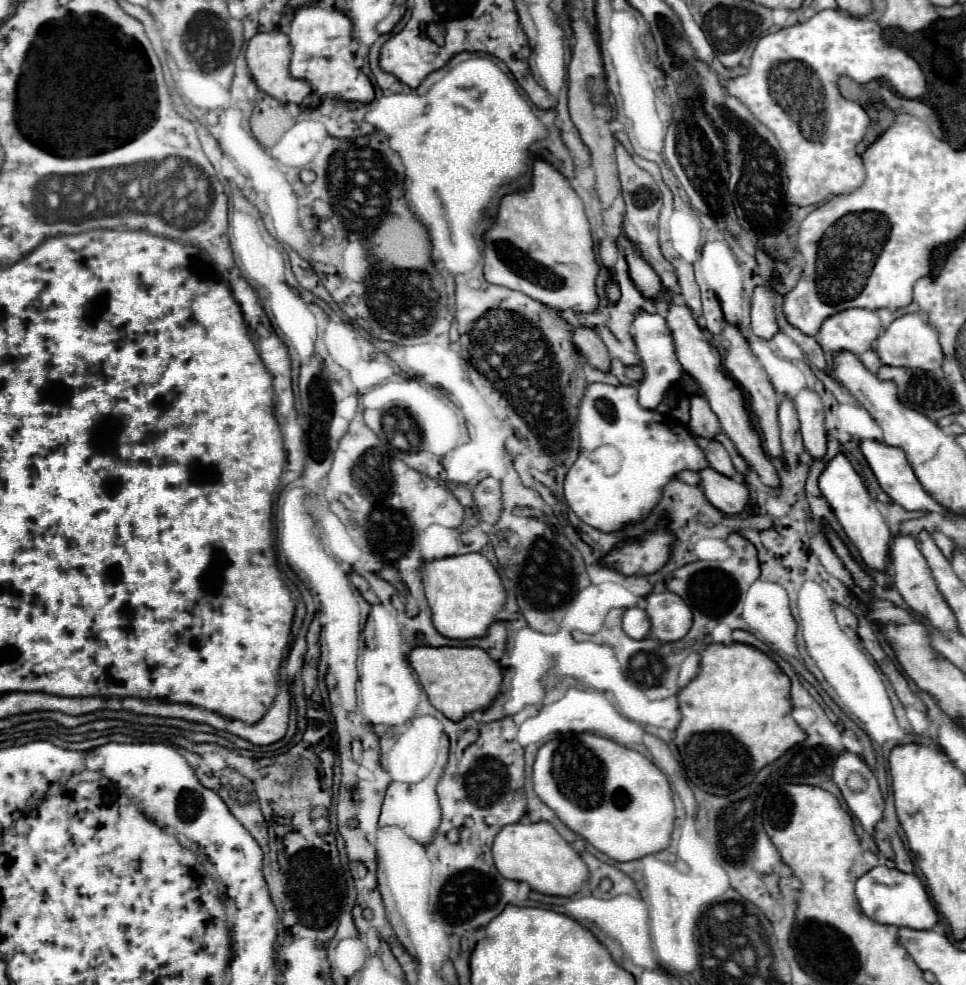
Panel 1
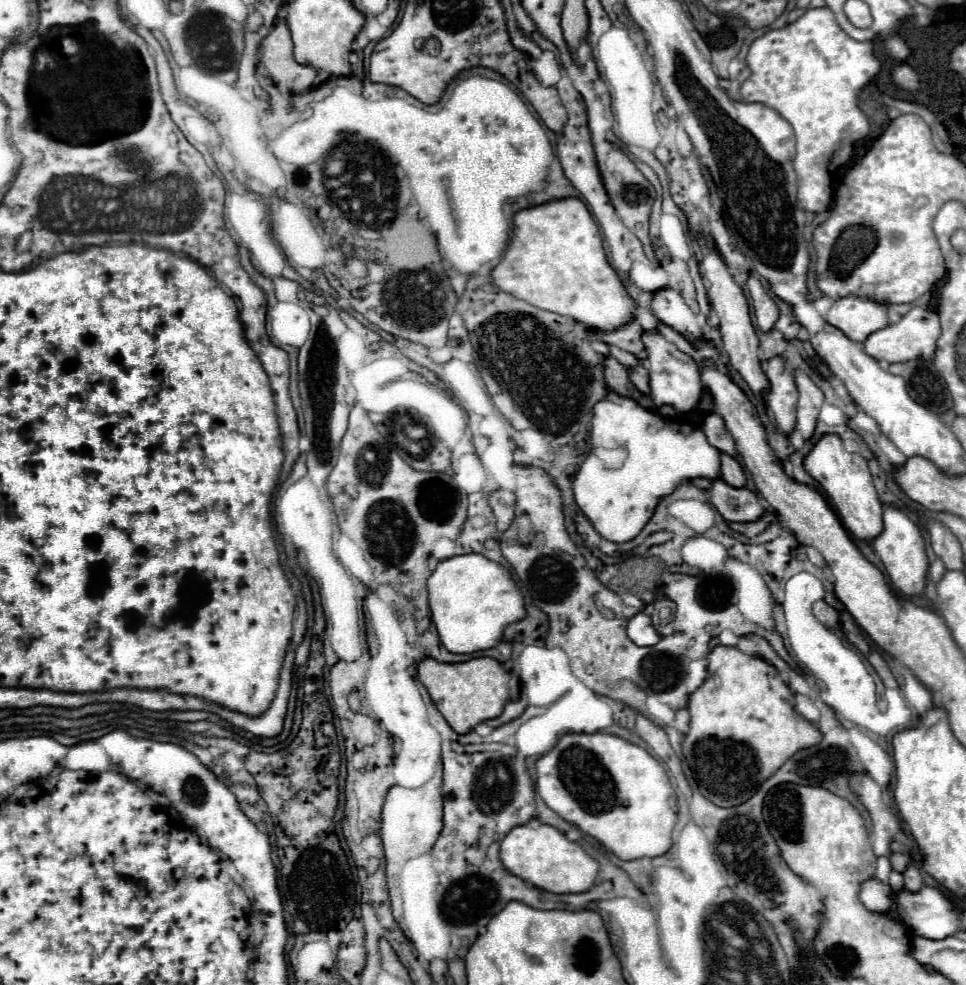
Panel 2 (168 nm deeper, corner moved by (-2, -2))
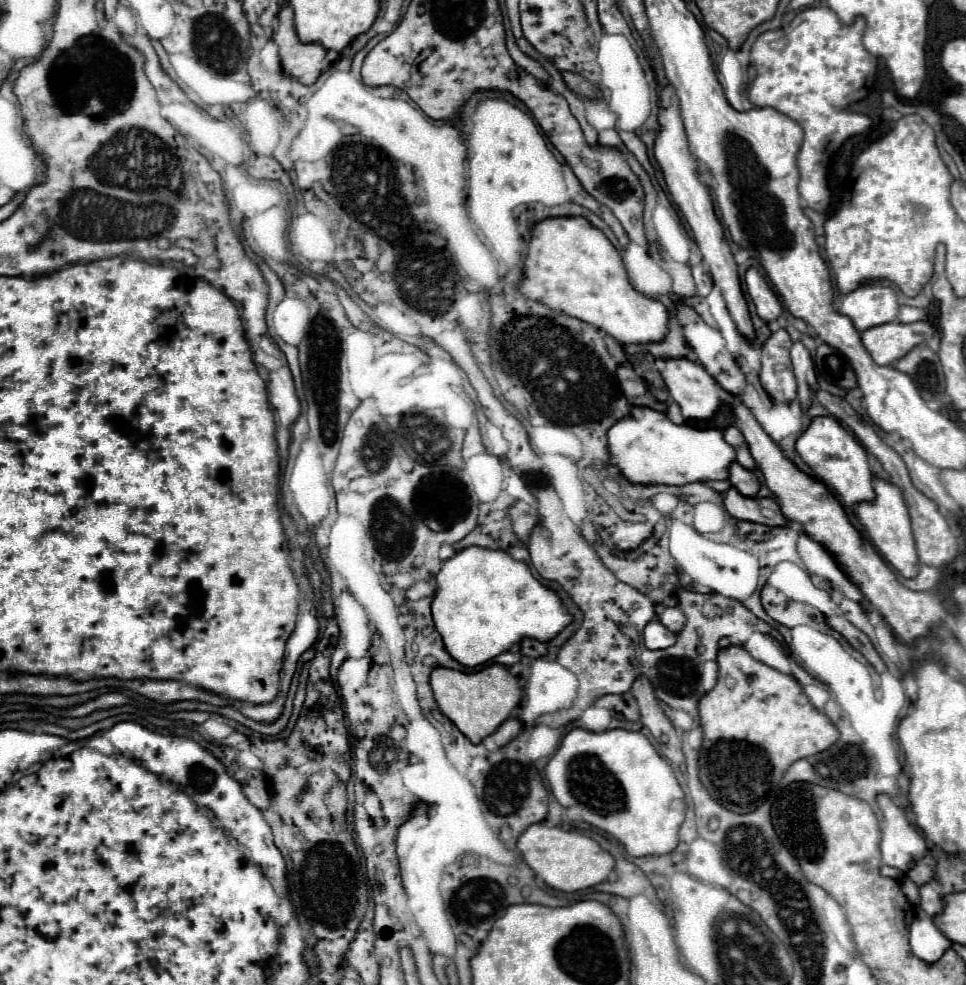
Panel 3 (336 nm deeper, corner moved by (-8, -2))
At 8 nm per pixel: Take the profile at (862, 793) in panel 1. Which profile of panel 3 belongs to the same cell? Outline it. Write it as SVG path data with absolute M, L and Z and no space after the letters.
M879 796L883 810L881 854L883 864L907 874L917 860L927 854L925 838L911 826L905 810L899 810L889 796Z

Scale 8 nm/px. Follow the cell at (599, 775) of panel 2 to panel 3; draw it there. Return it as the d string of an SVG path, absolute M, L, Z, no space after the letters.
M573 728L563 736L557 752L545 766L545 776L561 806L577 808L587 824L615 836L625 846L629 856L669 854L675 850L679 826L685 818L685 792L681 790L671 766L657 754L653 744L641 732L589 732L583 728Z

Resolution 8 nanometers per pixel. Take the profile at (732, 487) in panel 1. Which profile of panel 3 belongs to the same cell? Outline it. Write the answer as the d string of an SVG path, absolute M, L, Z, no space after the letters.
M729 488L725 494L725 508L731 516L747 522L757 522L765 526L787 526L779 504L773 498L747 498L741 496L735 488Z

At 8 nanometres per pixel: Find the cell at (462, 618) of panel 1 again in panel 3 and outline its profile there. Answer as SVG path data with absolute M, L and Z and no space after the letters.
M469 546L445 560L435 580L437 592L431 604L435 628L451 658L467 668L493 660L525 638L549 642L573 620L561 596L543 586L523 560L515 560L505 550Z

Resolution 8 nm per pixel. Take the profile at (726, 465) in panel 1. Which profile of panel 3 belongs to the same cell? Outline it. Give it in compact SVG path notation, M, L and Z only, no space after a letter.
M733 462L729 468L729 482L733 484L733 488L737 488L747 498L757 496L759 492L759 480L755 478L755 474L751 470L745 470L737 462Z

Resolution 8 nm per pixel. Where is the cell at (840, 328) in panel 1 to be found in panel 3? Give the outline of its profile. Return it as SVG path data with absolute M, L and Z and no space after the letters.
M863 284L843 296L839 312L849 316L853 320L853 326L863 332L865 328L887 324L897 318L897 294L891 286Z

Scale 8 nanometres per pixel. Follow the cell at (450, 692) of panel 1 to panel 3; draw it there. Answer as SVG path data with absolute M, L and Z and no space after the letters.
M491 664L481 672L465 674L449 668L435 668L431 672L431 688L439 710L473 742L479 744L485 736L491 736L513 712L521 700L521 688L517 678L501 664Z

